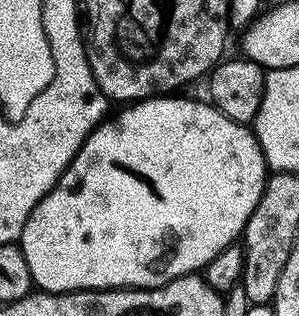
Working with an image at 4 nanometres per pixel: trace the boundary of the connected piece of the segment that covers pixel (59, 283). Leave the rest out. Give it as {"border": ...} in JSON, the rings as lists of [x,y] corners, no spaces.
{"border":[[[153,97],[129,106],[120,116],[109,118],[96,128],[86,145],[74,157],[58,185],[40,202],[38,209],[30,217],[24,230],[22,250],[26,265],[30,265],[32,282],[41,292],[49,295],[70,295],[73,291],[115,291],[117,289],[151,289],[165,287],[175,279],[203,272],[228,247],[233,246],[243,236],[258,201],[270,178],[270,168],[266,157],[256,140],[251,126],[230,121],[221,111],[207,102],[195,103],[184,97]]]}

